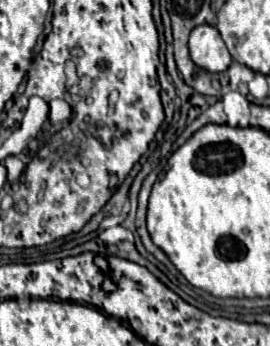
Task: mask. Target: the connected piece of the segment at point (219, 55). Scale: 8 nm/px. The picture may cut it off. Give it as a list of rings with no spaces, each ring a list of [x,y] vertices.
[[[210,24],[196,26],[190,32],[188,48],[192,62],[206,72],[224,72],[232,62],[232,56],[224,40],[220,38],[220,32]]]

